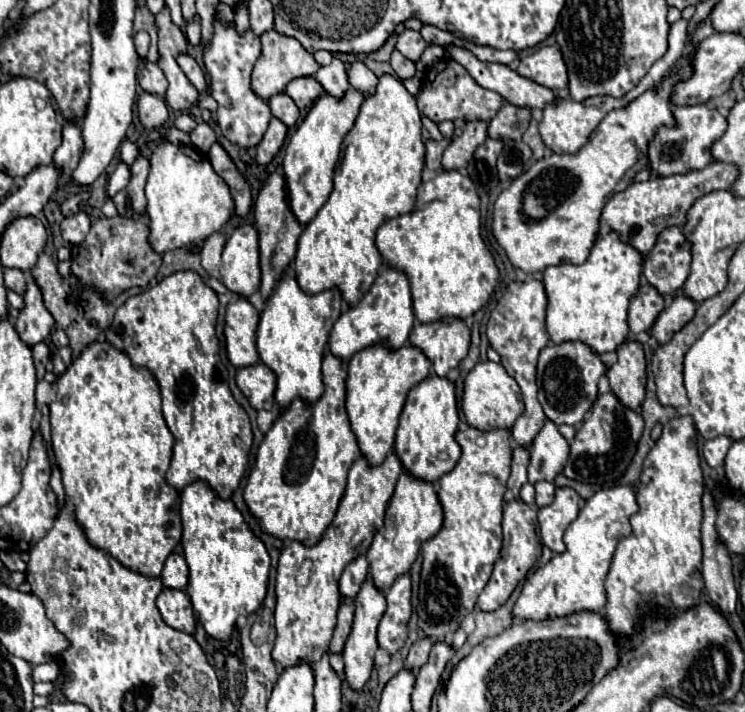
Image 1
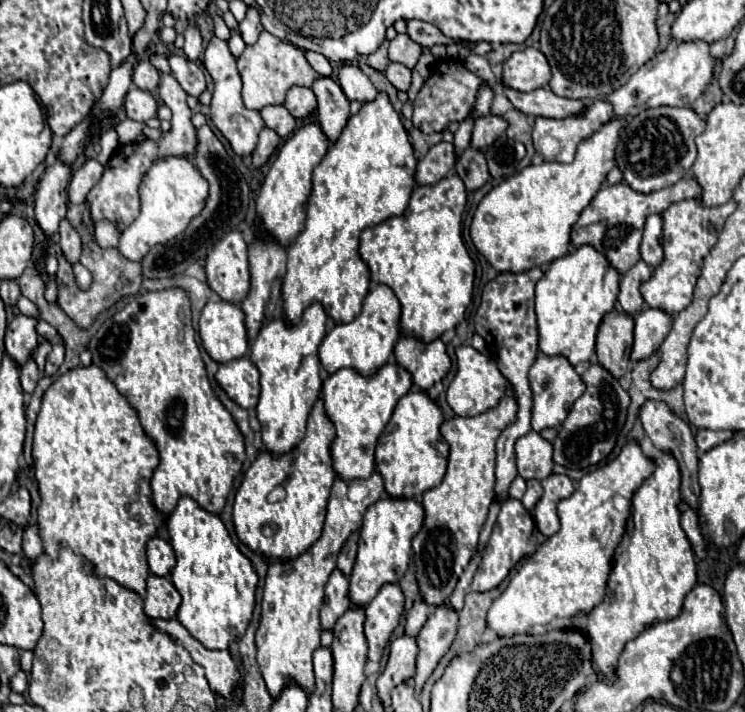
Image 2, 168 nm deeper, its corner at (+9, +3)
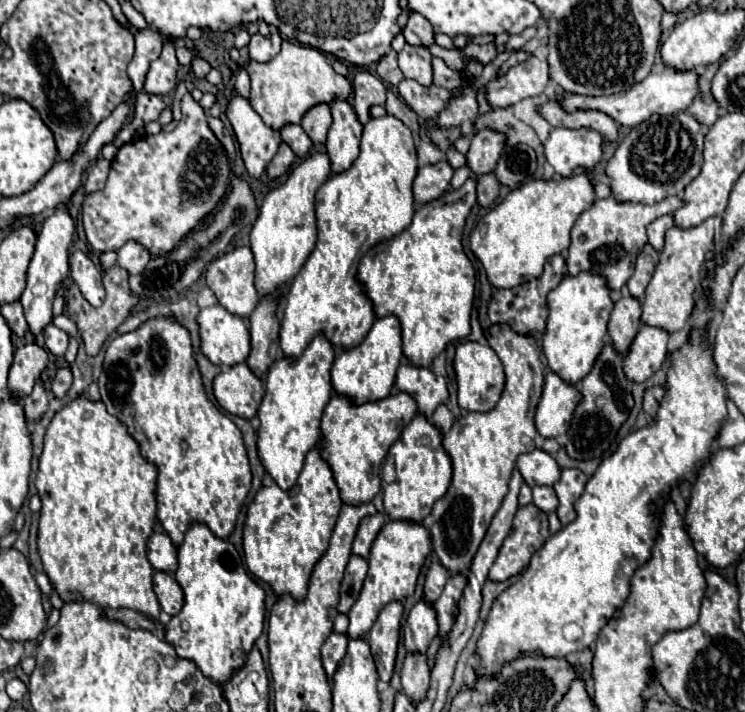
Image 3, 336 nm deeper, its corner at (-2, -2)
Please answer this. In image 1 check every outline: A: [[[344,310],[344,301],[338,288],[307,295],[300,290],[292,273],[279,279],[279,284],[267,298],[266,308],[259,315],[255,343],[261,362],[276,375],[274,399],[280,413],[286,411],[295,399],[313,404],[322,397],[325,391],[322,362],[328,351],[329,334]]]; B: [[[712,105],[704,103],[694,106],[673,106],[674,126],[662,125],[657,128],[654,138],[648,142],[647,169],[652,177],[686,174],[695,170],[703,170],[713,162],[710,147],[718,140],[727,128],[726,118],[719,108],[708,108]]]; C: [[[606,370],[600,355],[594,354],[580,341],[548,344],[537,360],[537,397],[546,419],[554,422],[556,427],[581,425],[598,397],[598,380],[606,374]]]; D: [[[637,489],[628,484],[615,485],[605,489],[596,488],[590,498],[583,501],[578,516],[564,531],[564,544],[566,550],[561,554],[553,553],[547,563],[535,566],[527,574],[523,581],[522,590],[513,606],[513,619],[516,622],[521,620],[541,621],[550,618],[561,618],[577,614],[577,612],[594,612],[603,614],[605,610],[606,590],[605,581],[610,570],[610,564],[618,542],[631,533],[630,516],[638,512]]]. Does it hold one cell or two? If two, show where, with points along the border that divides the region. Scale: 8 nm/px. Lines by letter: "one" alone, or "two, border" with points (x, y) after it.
A: one
B: one
C: one
D: one

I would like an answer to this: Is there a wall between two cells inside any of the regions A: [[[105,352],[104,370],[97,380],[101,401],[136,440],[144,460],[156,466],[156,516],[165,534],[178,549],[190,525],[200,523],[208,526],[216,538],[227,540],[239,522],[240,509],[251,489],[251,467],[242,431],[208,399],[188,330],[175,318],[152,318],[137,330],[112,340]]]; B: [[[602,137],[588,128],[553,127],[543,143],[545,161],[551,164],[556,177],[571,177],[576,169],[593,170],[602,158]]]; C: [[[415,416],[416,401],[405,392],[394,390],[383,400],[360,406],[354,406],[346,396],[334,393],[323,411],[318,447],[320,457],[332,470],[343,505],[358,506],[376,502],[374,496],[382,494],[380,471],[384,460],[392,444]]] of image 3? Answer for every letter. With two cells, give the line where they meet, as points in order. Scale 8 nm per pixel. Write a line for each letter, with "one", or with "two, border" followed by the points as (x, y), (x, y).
A: one
B: one
C: one

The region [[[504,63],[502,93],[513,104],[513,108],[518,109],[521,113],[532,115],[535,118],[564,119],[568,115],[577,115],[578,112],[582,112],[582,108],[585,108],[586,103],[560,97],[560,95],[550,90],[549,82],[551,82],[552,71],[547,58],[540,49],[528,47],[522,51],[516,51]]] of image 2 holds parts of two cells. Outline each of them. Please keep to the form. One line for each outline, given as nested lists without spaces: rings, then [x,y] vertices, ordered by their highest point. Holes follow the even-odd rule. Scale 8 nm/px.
[[[528,47],[516,51],[504,63],[502,81],[512,89],[529,92],[549,87],[552,71],[540,49]]]
[[[503,82],[502,93],[513,104],[513,108],[535,118],[564,119],[568,115],[577,115],[586,106],[586,103],[580,100],[560,97],[549,87],[523,92],[512,89]]]

